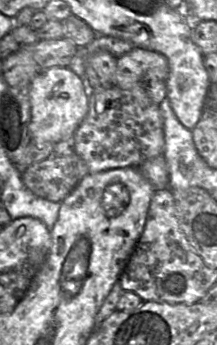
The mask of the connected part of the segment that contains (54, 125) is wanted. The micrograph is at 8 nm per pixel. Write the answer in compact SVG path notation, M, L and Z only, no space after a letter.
M69 67L42 70L29 84L31 104L30 139L35 144L58 143L72 137L84 120L89 106L82 79Z

